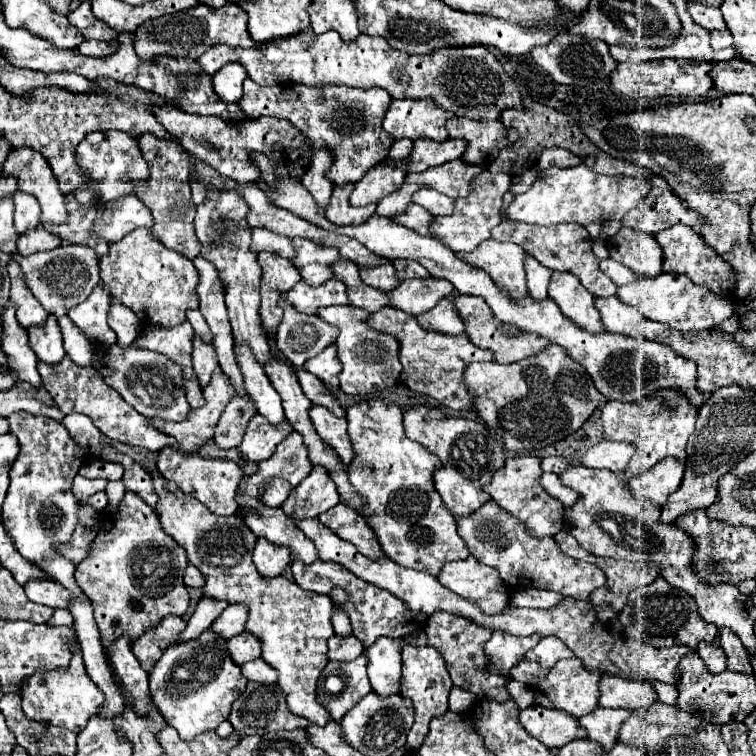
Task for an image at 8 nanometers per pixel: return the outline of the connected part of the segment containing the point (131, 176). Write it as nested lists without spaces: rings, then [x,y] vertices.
[[[95,131],[89,133],[75,151],[77,165],[81,173],[85,173],[87,185],[95,183],[99,189],[99,201],[113,201],[117,197],[125,197],[135,191],[137,183],[143,183],[149,179],[149,165],[141,155],[139,143],[135,137],[123,131]]]

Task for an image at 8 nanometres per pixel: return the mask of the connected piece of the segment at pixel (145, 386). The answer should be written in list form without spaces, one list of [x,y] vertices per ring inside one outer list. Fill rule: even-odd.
[[[93,343],[93,369],[97,369],[105,383],[115,389],[137,413],[145,417],[159,417],[165,421],[185,421],[191,413],[191,407],[185,399],[185,385],[183,385],[183,371],[181,365],[171,361],[169,357],[137,347],[131,343],[129,347],[113,345],[99,345]]]

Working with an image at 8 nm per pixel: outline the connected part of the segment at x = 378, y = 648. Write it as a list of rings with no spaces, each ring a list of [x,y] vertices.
[[[381,637],[373,647],[367,647],[365,653],[369,657],[369,681],[373,685],[373,691],[381,697],[389,697],[393,693],[399,693],[401,689],[401,651],[405,641],[403,639],[391,639]]]

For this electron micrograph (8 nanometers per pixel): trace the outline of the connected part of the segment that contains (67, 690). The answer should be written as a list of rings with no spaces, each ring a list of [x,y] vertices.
[[[75,651],[69,669],[55,669],[51,673],[33,675],[25,679],[21,697],[23,697],[23,711],[29,719],[51,723],[55,727],[65,727],[75,733],[81,733],[87,721],[93,717],[93,713],[97,715],[105,703],[103,693],[85,675],[85,667],[79,651]]]

